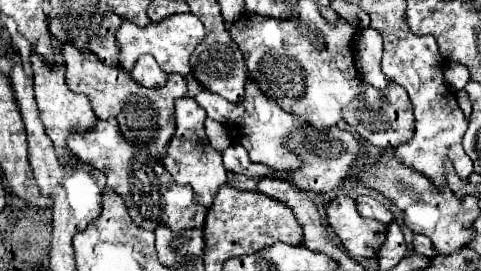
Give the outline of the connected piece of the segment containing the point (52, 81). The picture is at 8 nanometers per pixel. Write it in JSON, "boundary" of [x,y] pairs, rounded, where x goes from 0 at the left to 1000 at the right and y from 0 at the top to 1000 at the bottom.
{"boundary":[[[67,196],[62,210],[67,225],[67,255],[71,255],[71,336],[75,336],[75,373],[79,373],[79,402],[83,402],[83,439],[91,454],[96,498],[108,513],[116,565],[125,587],[133,587],[137,601],[146,601],[141,579],[133,579],[137,557],[137,506],[150,476],[175,483],[187,476],[200,454],[200,424],[187,395],[187,373],[179,351],[162,351],[150,343],[133,299],[133,240],[100,240],[91,232],[87,210],[75,210],[75,196]]]}

